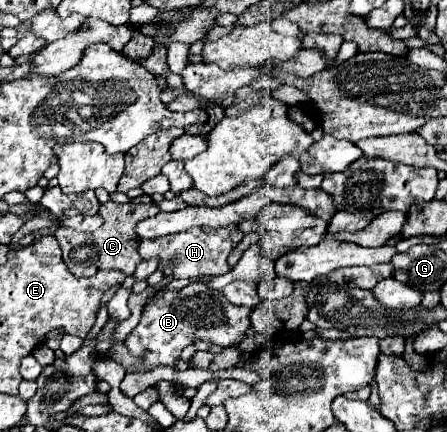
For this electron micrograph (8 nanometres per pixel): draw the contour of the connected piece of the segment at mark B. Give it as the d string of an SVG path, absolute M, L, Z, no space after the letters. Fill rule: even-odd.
M189 283L177 293L163 293L143 309L141 323L125 339L127 349L145 359L145 369L149 371L155 365L175 365L183 347L191 345L197 339L209 343L231 347L241 343L247 337L251 309L231 305L221 291L209 289L203 283ZM187 301L187 305L185 305Z

